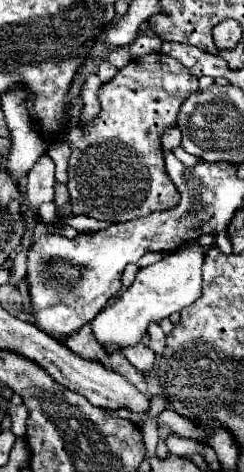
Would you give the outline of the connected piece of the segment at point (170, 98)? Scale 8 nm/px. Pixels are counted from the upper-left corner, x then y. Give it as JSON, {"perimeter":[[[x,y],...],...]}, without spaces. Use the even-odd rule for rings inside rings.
{"perimeter":[[[148,53],[138,59],[132,59],[124,69],[116,73],[116,77],[104,83],[98,91],[102,111],[94,119],[88,135],[82,135],[78,127],[68,129],[62,141],[72,143],[72,155],[68,165],[68,191],[72,197],[72,211],[74,215],[86,215],[100,221],[124,223],[130,219],[138,219],[150,215],[152,211],[162,211],[178,205],[180,193],[170,181],[166,167],[164,167],[164,151],[162,151],[162,137],[176,125],[178,111],[192,95],[198,91],[198,77],[194,77],[184,65],[164,53]]]}

